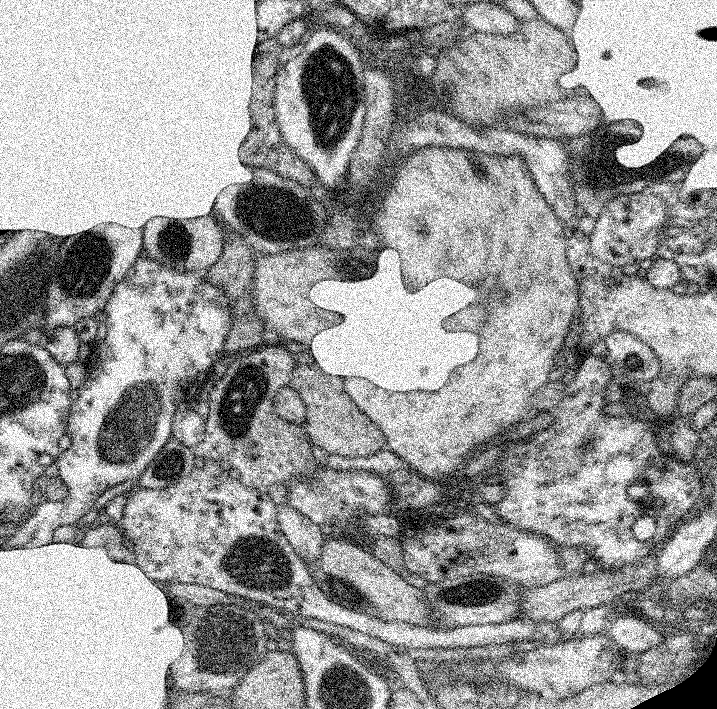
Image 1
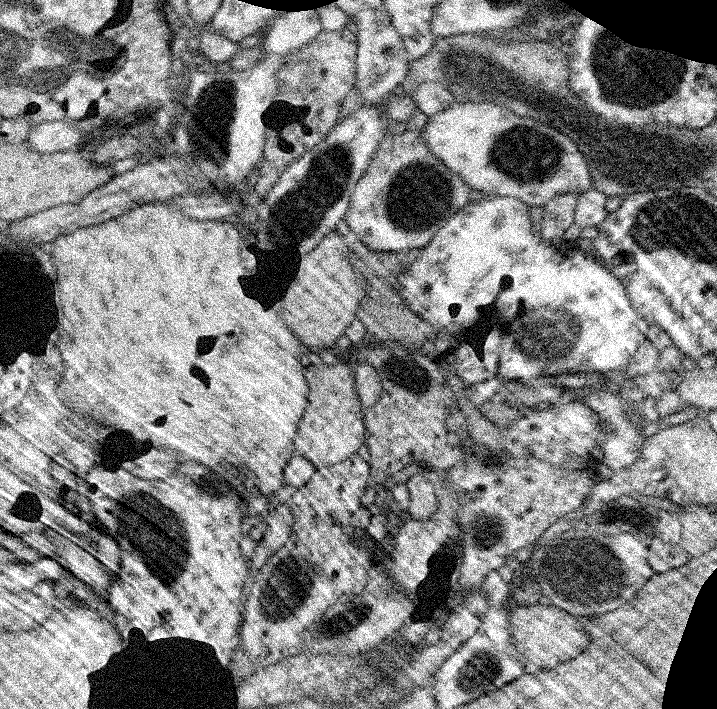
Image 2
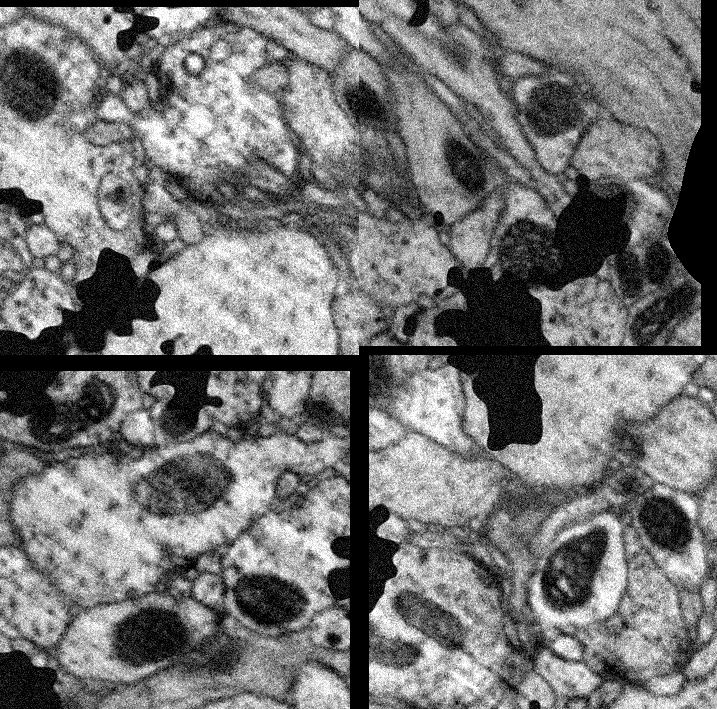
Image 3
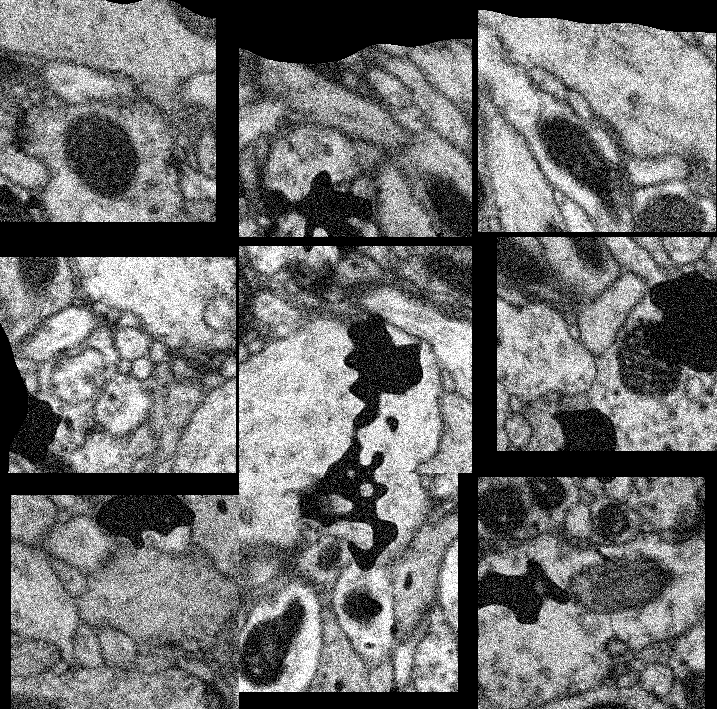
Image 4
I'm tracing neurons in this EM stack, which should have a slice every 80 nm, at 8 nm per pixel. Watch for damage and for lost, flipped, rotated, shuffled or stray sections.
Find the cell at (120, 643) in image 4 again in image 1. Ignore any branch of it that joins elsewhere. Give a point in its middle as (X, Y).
(484, 16)

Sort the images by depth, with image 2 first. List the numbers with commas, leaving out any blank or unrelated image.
2, 1, 3, 4

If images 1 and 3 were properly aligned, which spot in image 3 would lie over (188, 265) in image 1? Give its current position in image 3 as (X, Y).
(39, 559)

